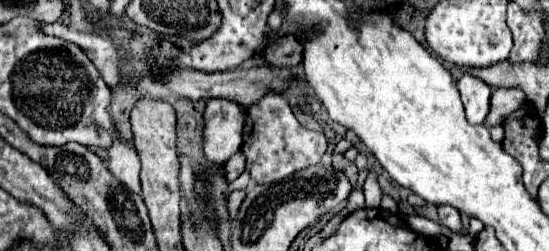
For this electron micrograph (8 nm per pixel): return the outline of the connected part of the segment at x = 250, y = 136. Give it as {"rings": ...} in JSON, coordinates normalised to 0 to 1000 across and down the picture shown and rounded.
{"rings":[[[490,371],[479,402],[450,426],[450,482],[443,514],[443,610],[450,618],[450,681],[457,713],[475,737],[512,721],[537,681],[585,649],[596,602],[596,546],[556,514],[534,458],[523,394],[508,371]]]}

